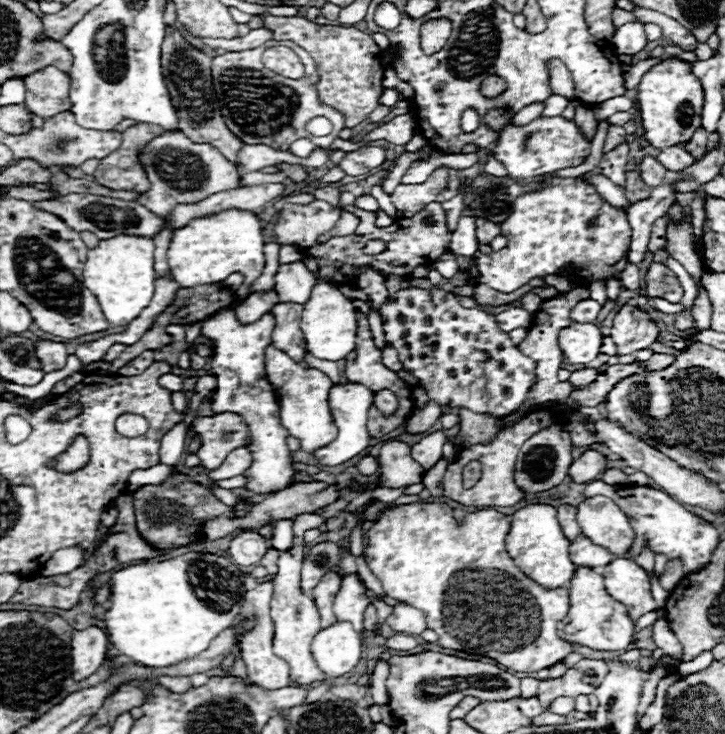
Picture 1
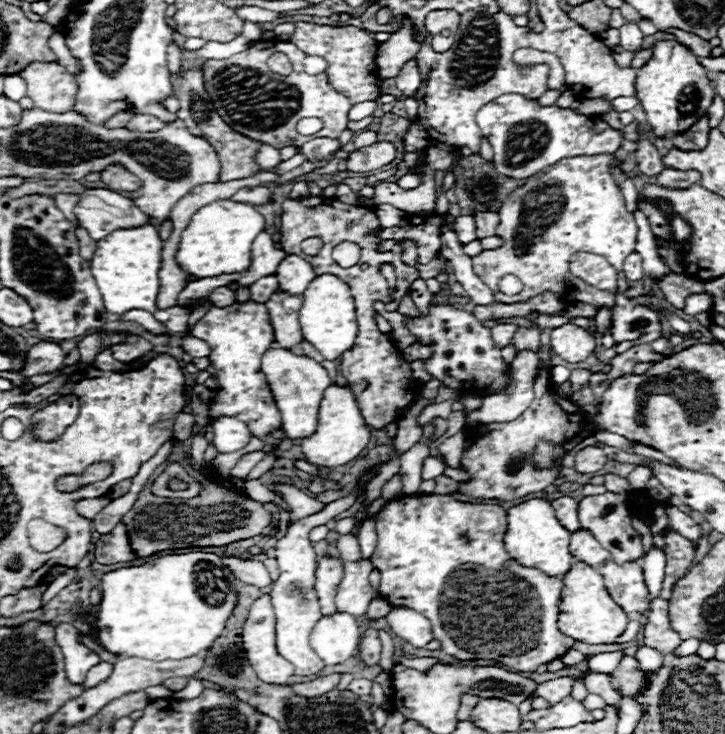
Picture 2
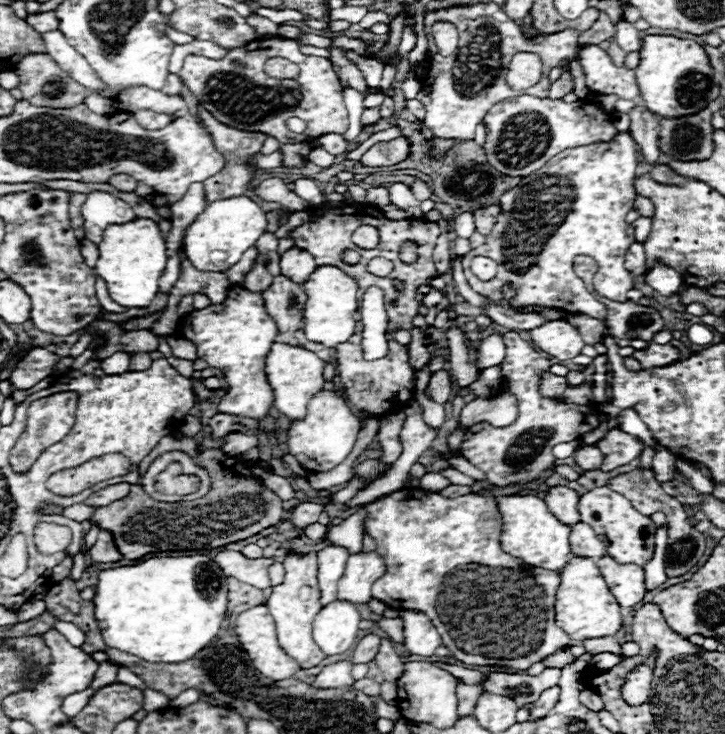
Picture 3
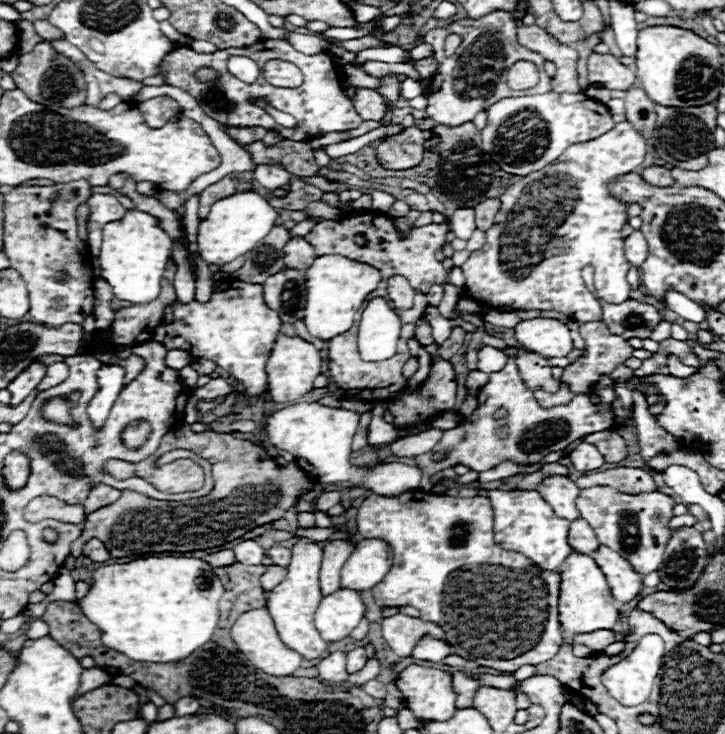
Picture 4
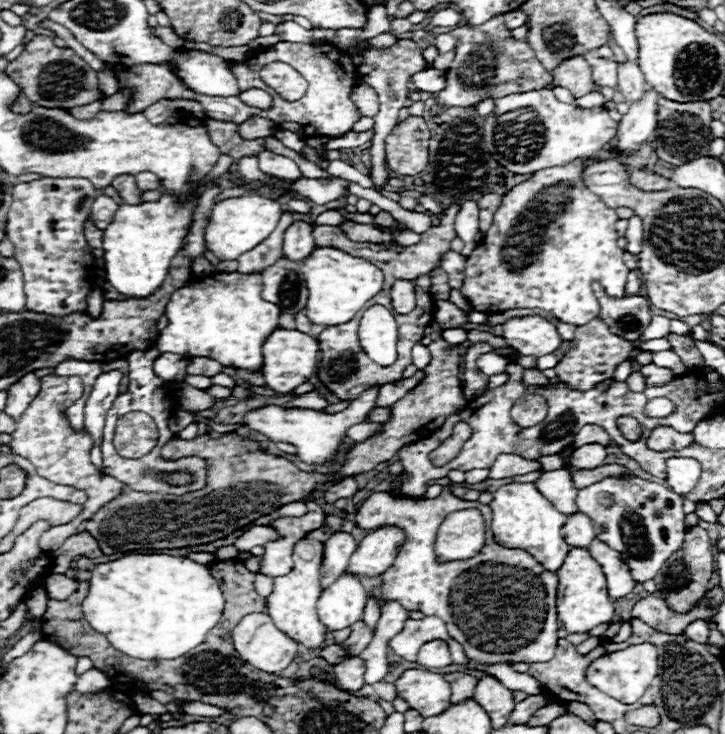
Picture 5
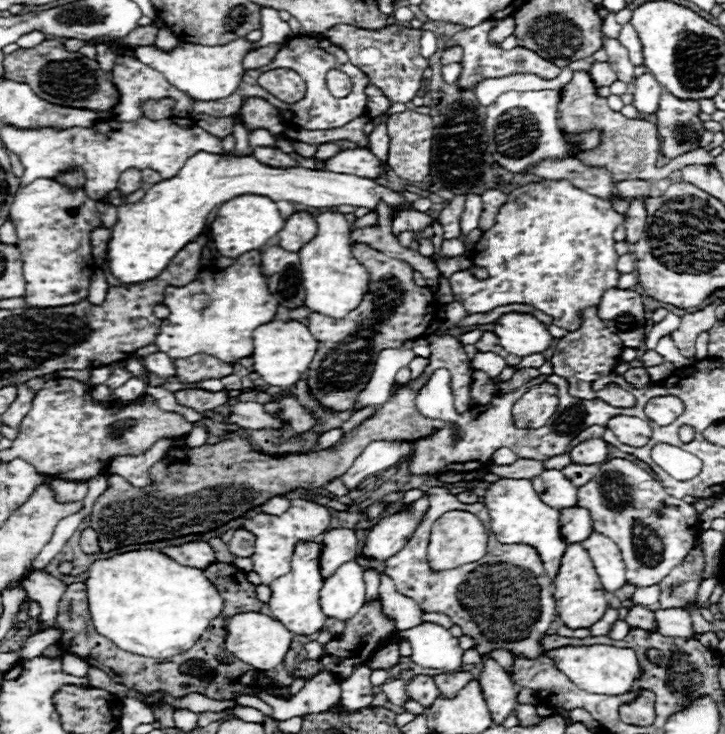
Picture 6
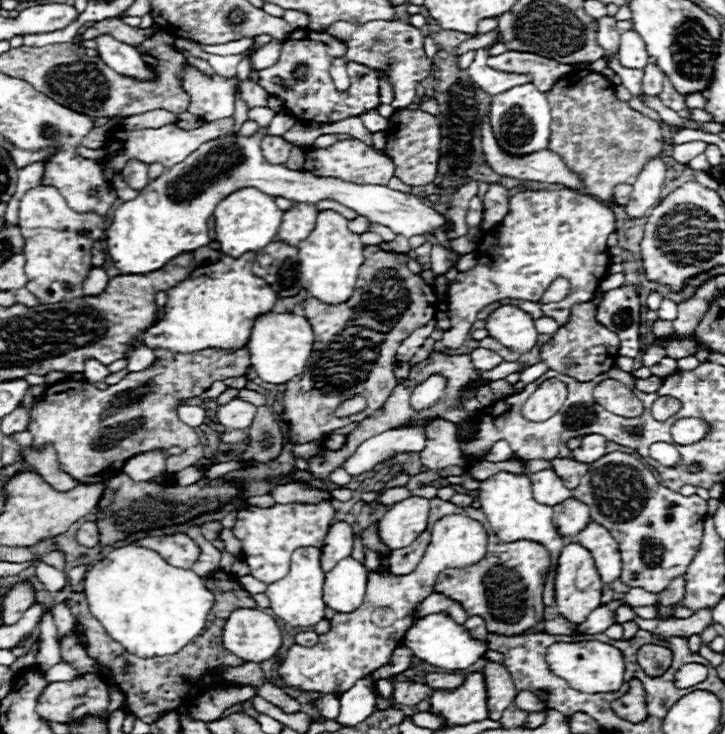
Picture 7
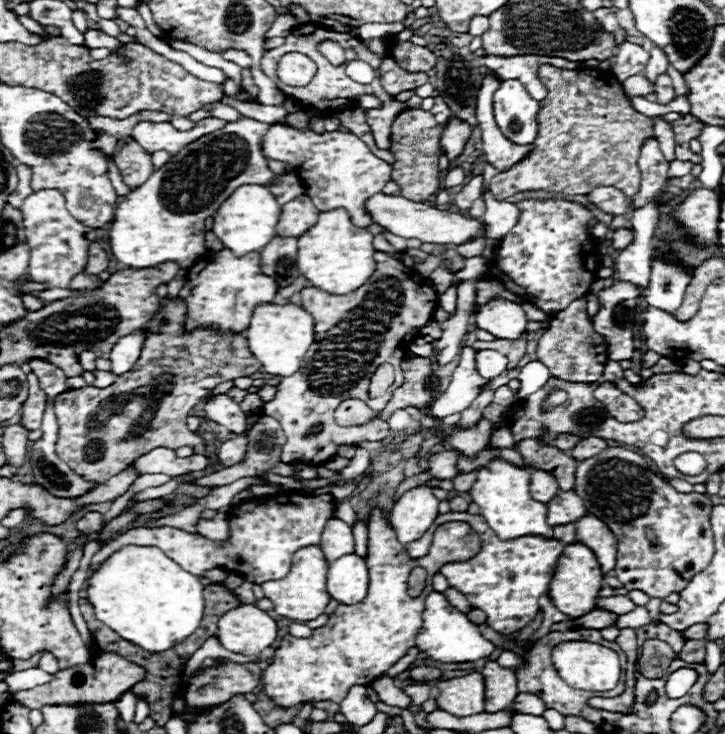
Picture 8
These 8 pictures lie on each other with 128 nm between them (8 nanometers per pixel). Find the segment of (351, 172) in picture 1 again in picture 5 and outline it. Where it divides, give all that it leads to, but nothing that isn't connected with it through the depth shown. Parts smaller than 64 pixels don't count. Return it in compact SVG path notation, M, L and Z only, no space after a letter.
M410 116L386 138L386 166L402 176L416 176L428 164L430 130L424 118Z

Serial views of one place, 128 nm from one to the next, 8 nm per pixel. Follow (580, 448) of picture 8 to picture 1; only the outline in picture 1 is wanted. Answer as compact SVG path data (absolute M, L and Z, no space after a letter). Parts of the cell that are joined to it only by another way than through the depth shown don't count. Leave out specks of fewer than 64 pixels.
M586 450L580 458L576 458L570 464L568 476L576 484L586 484L586 482L592 482L604 470L606 470L606 456L602 456L600 452L594 452L594 450Z

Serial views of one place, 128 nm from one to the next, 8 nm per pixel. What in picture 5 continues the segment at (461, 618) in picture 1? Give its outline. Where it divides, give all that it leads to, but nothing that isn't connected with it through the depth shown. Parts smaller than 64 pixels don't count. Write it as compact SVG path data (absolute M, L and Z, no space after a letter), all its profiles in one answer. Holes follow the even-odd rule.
M444 488L444 492L438 498L408 498L392 496L388 492L374 492L370 498L362 502L354 518L358 528L376 530L394 524L404 532L404 542L396 556L396 562L382 574L380 596L384 602L394 600L400 602L406 610L418 610L426 616L442 618L448 626L448 634L462 644L464 654L474 662L480 664L548 662L556 654L560 630L556 618L558 580L542 580L542 576L538 574L544 572L544 568L526 550L510 550L496 544L492 538L490 520L492 520L490 506L484 506L478 500L474 502L460 500L448 488ZM466 508L476 508L484 516L486 522L484 548L474 558L468 560L440 562L434 552L438 528L448 514Z

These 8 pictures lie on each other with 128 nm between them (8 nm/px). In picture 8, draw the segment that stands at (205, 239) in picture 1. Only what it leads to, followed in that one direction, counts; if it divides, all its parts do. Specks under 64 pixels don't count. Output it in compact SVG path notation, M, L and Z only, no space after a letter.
M242 186L238 188L226 202L218 208L214 214L214 236L222 242L224 248L232 250L234 256L246 256L248 252L262 250L274 236L276 236L276 224L280 220L280 206L274 198L274 194L264 186Z

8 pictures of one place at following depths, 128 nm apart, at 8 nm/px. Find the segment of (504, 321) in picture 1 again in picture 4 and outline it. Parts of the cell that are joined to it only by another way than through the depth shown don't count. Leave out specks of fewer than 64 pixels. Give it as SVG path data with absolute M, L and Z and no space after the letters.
M484 346L480 352L478 352L478 370L480 372L486 372L486 374L492 374L492 372L498 372L502 370L506 364L506 354L498 348L492 348L492 346Z

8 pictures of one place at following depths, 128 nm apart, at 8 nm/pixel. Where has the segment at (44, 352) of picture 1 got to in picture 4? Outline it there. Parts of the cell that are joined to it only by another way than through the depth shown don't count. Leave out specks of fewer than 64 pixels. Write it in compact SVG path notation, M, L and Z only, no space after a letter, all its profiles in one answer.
M34 362L34 364L30 364L26 370L22 370L10 384L8 384L8 390L10 390L10 394L12 394L12 406L16 406L16 404L20 404L38 384L40 384L40 380L44 378L44 374L46 374L46 366L44 364L40 364L40 362Z

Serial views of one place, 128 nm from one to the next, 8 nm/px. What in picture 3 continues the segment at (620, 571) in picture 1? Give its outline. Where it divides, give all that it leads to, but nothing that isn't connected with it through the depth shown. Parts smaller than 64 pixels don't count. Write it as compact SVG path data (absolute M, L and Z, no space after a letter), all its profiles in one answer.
M602 556L596 560L610 592L622 608L634 608L646 596L644 570L636 564L616 564L614 558Z

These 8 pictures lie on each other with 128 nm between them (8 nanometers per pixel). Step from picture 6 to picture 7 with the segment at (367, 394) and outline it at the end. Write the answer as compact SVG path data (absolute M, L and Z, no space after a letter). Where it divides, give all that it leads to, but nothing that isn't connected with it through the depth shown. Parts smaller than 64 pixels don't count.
M430 320L426 322L422 328L414 330L400 346L398 346L398 352L394 356L396 364L402 364L402 362L410 362L410 358L416 354L416 350L424 344L426 338L430 338L430 334L436 330L436 320Z

